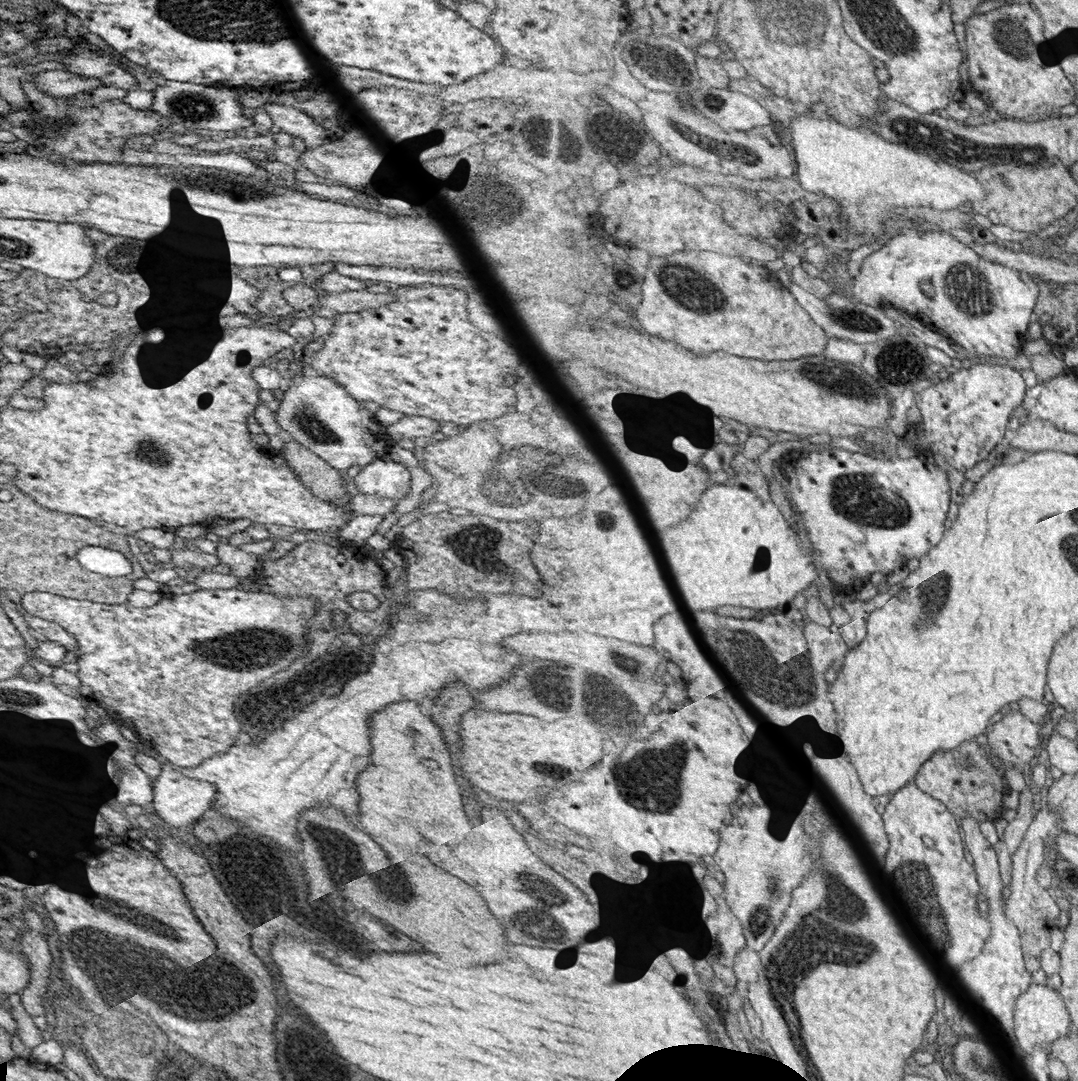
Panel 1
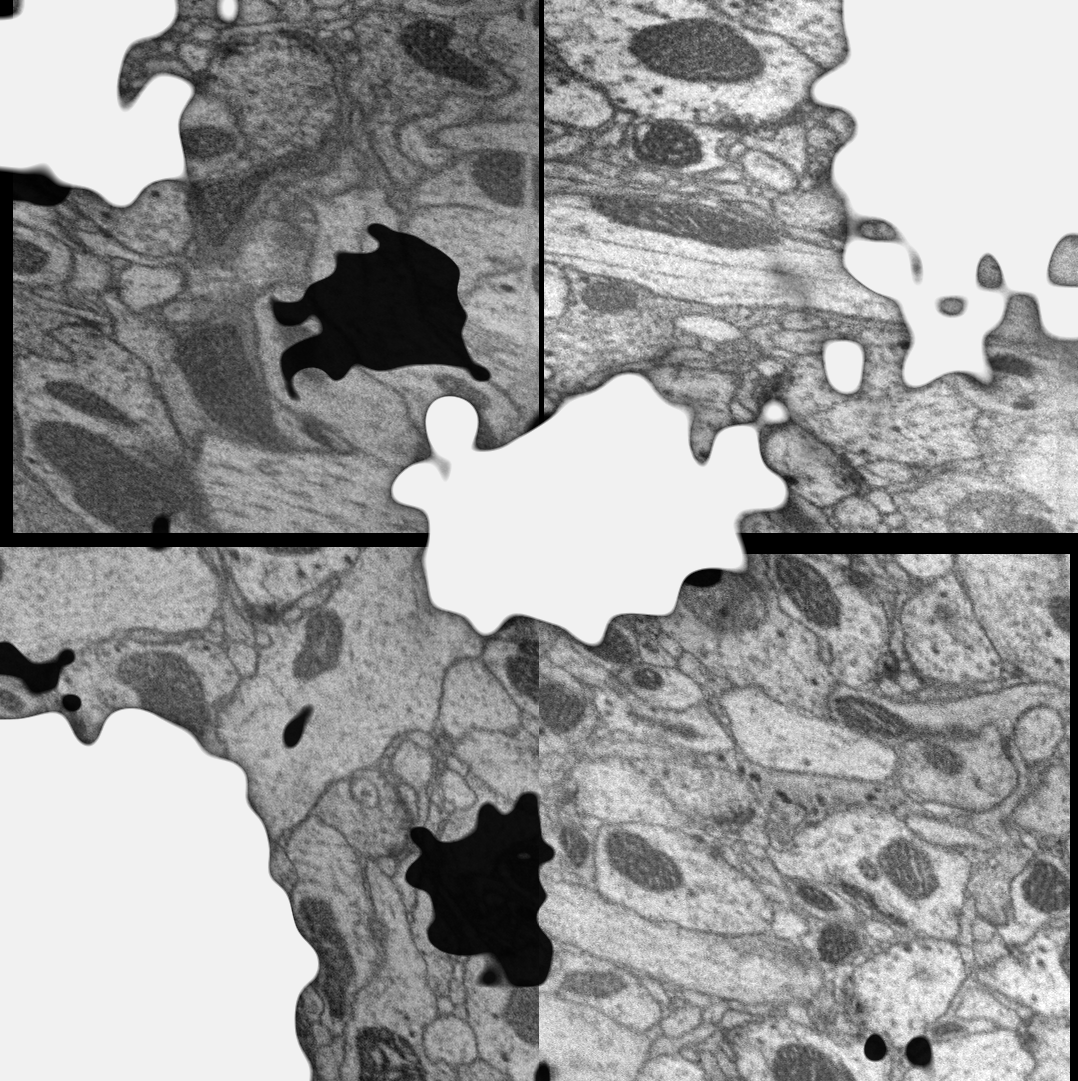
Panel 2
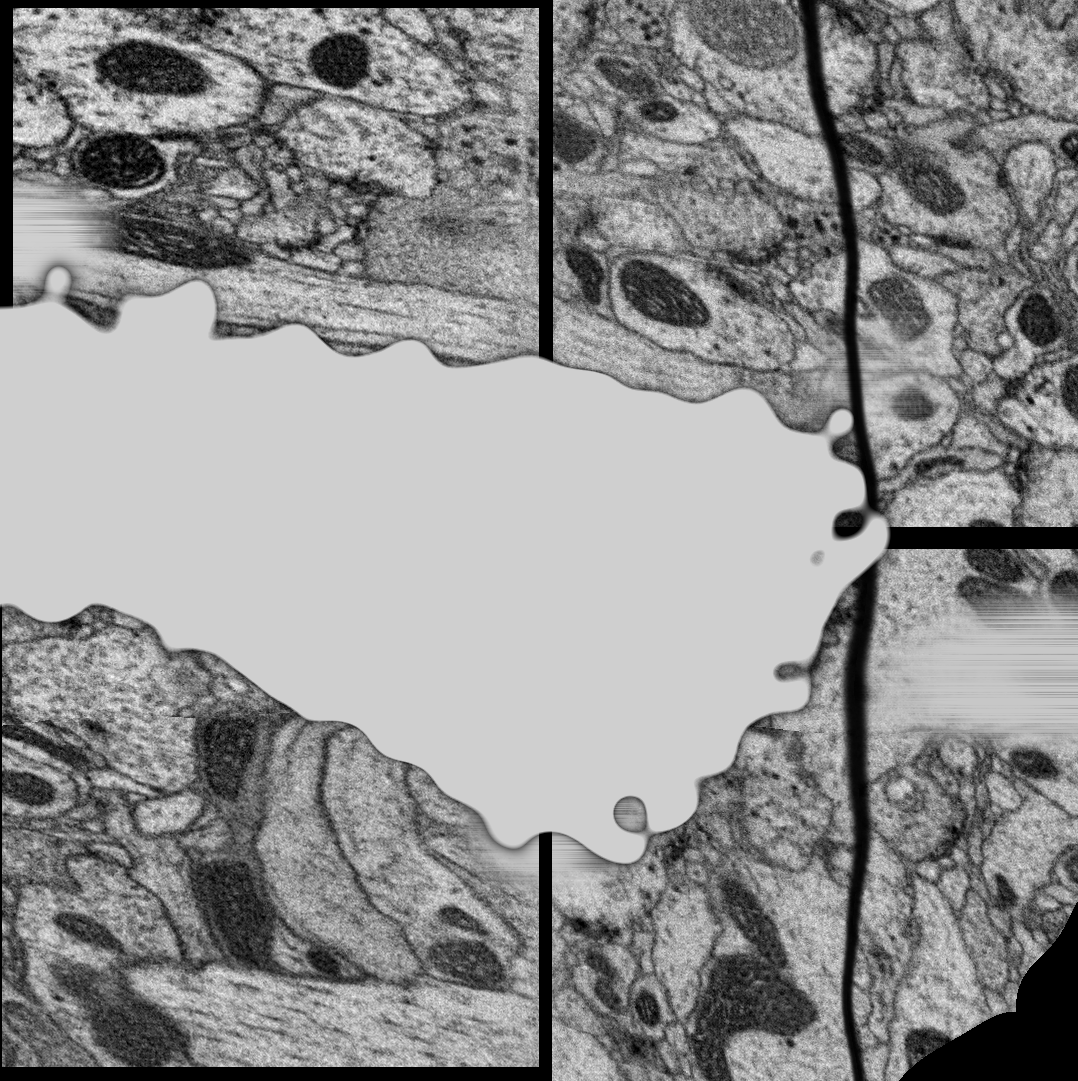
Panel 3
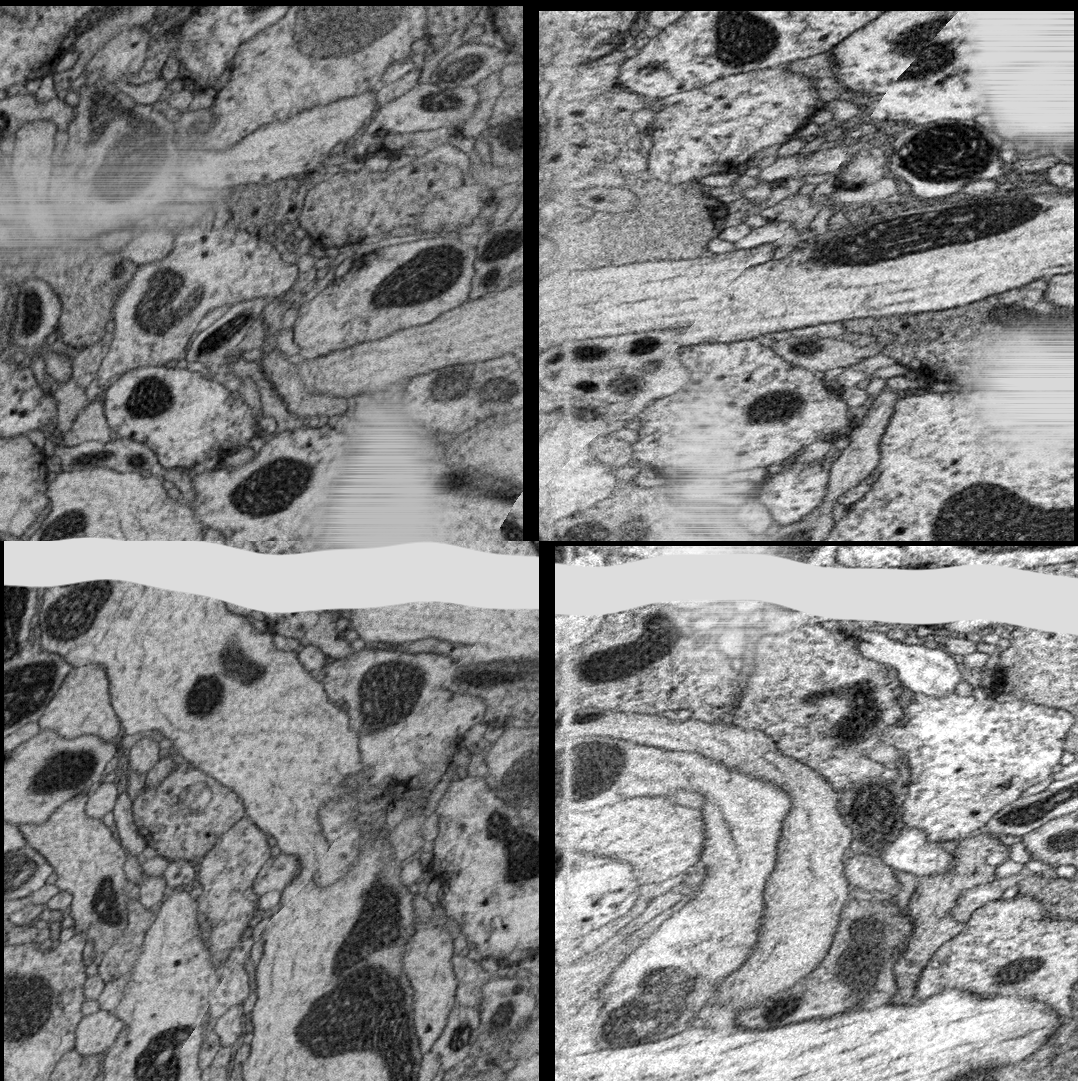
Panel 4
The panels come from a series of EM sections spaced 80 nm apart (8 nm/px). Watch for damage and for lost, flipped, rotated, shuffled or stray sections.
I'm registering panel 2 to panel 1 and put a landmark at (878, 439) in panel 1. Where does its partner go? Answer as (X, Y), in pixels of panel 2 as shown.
(826, 1013)

